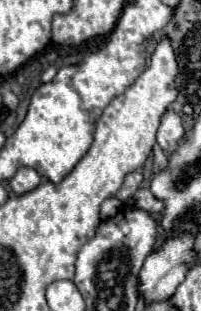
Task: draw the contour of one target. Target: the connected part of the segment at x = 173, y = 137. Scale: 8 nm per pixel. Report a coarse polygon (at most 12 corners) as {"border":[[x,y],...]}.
{"border":[[169,109],[161,119],[157,143],[175,153],[183,131],[179,115]]}

